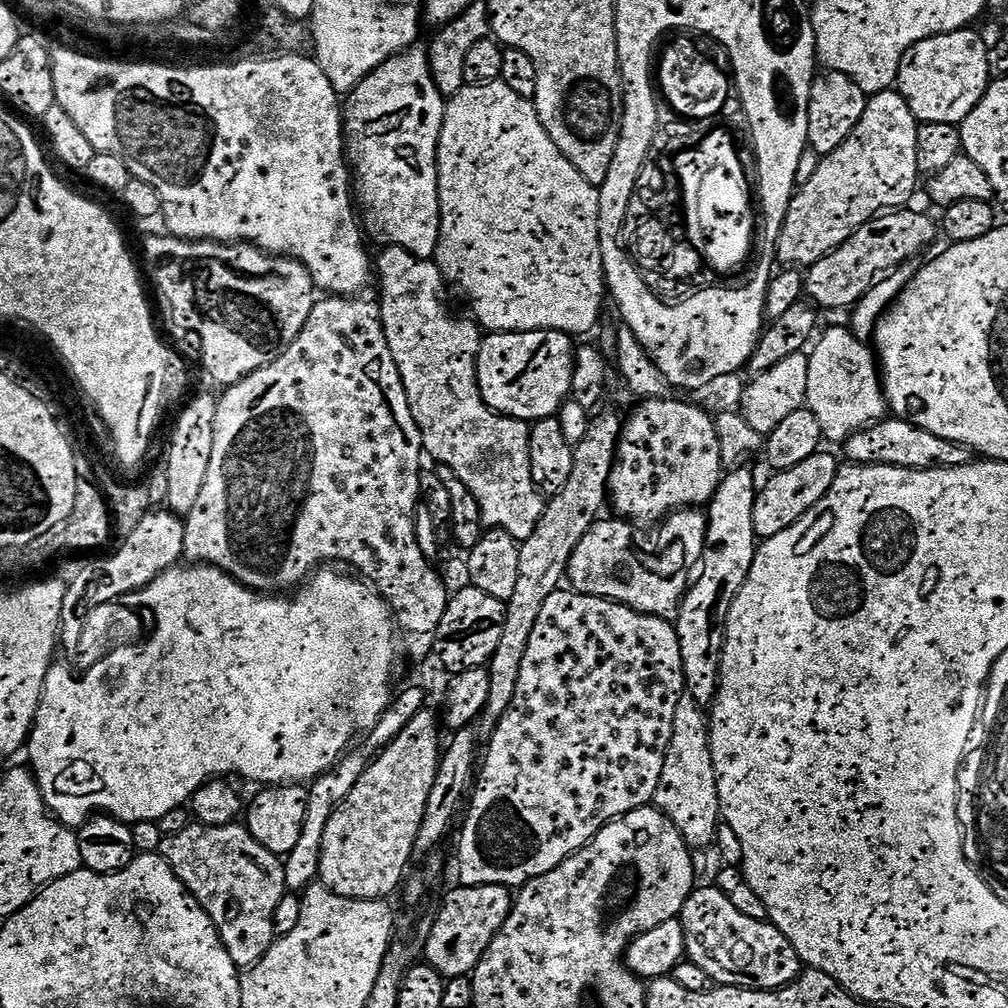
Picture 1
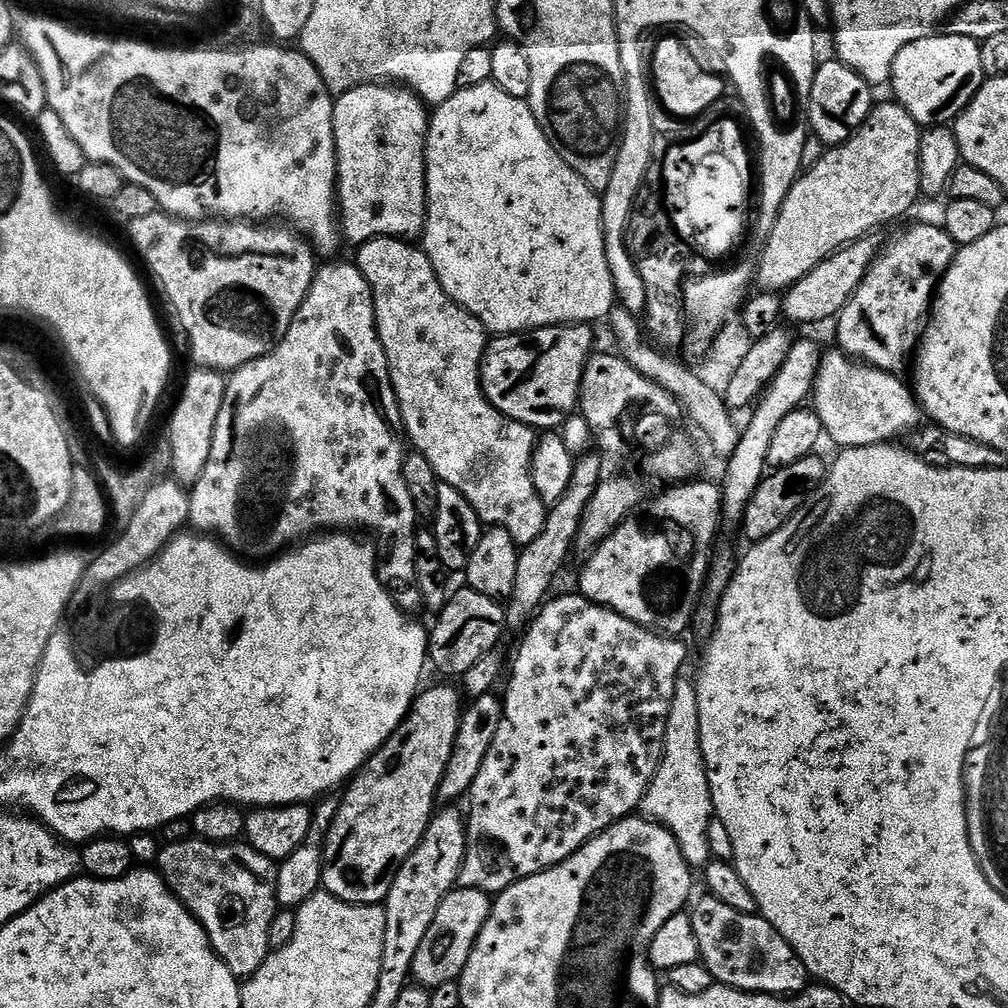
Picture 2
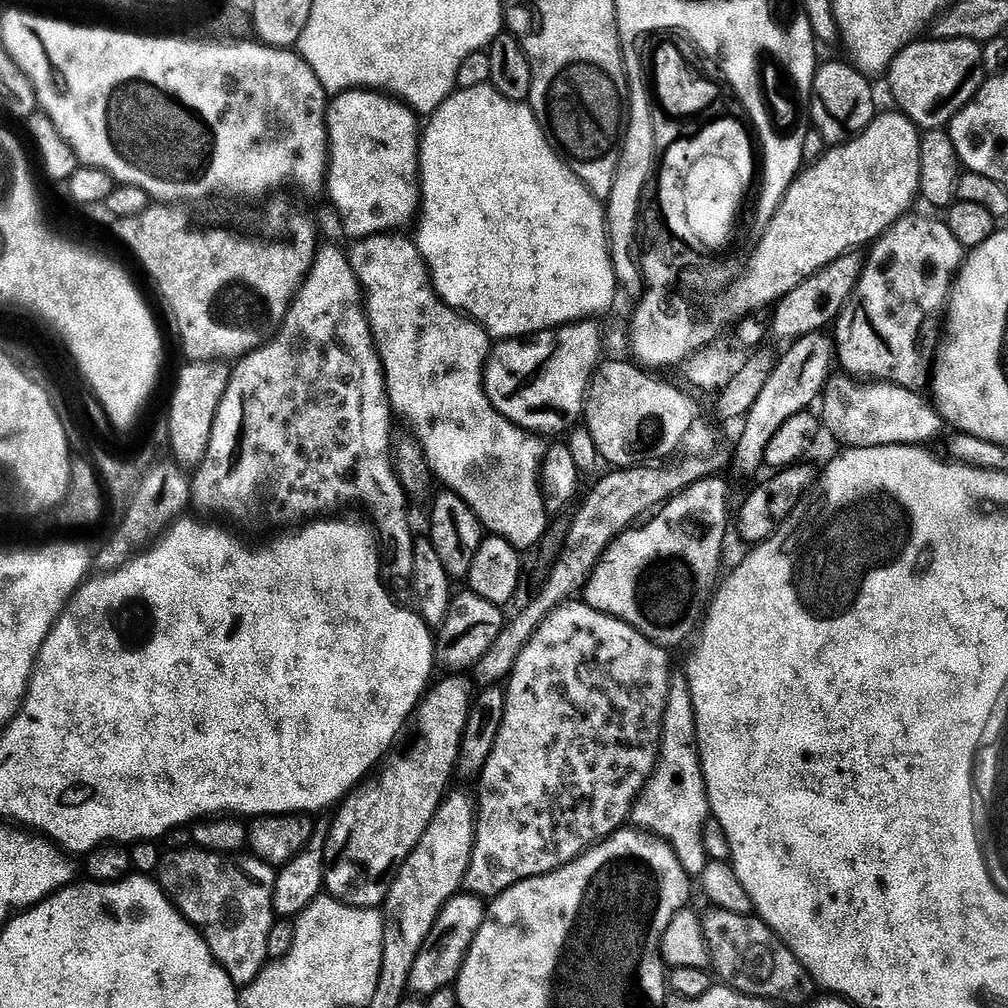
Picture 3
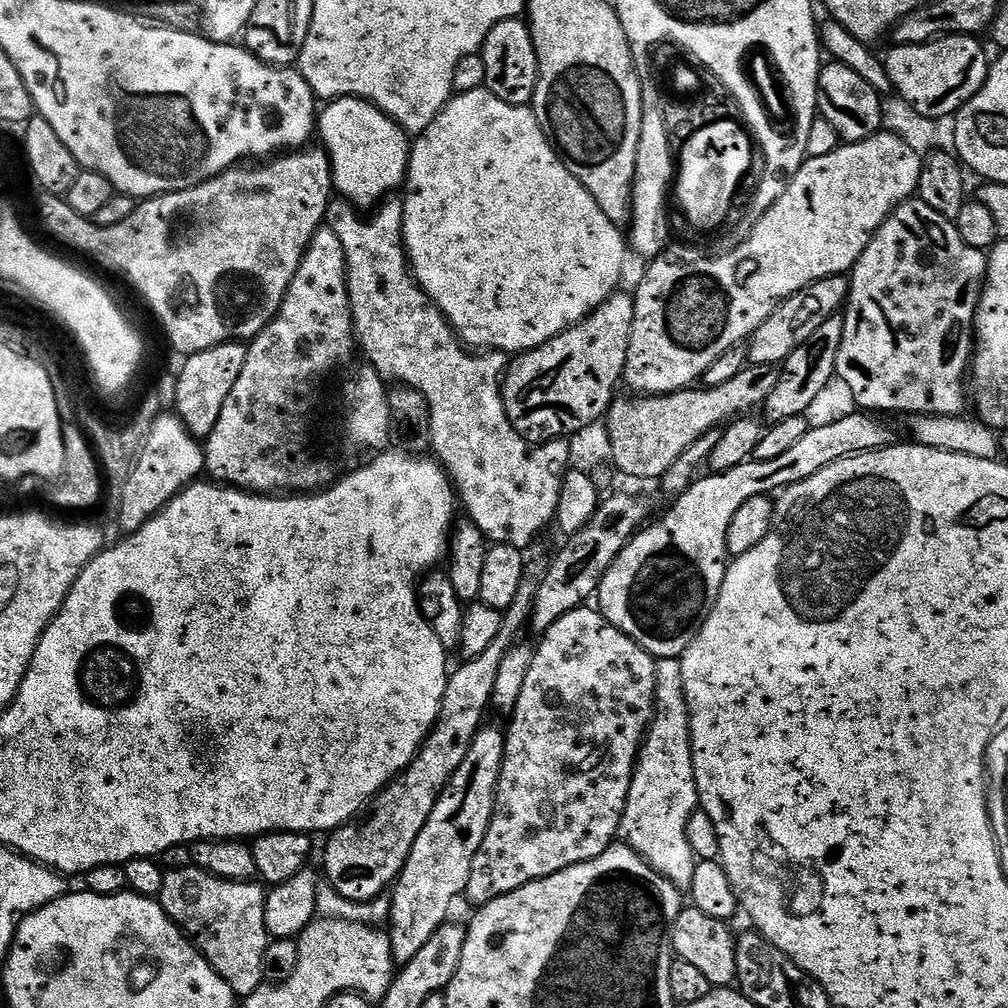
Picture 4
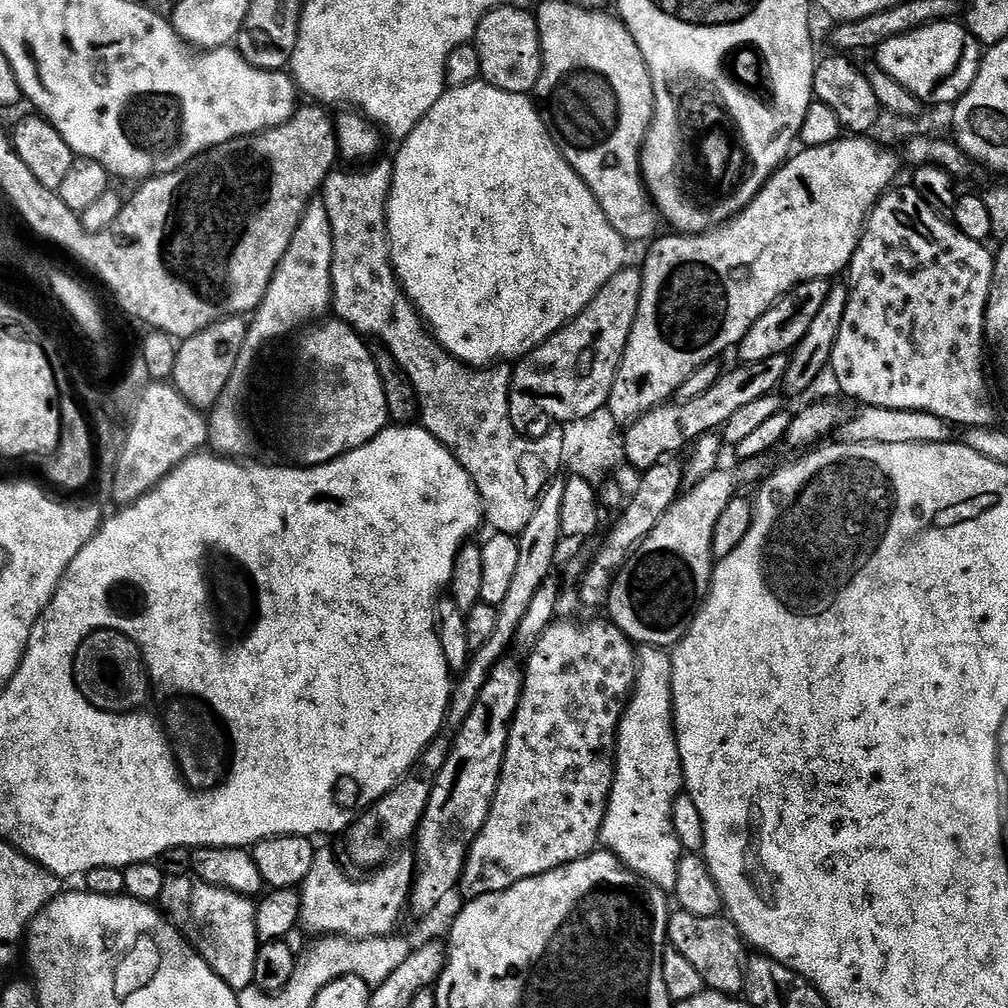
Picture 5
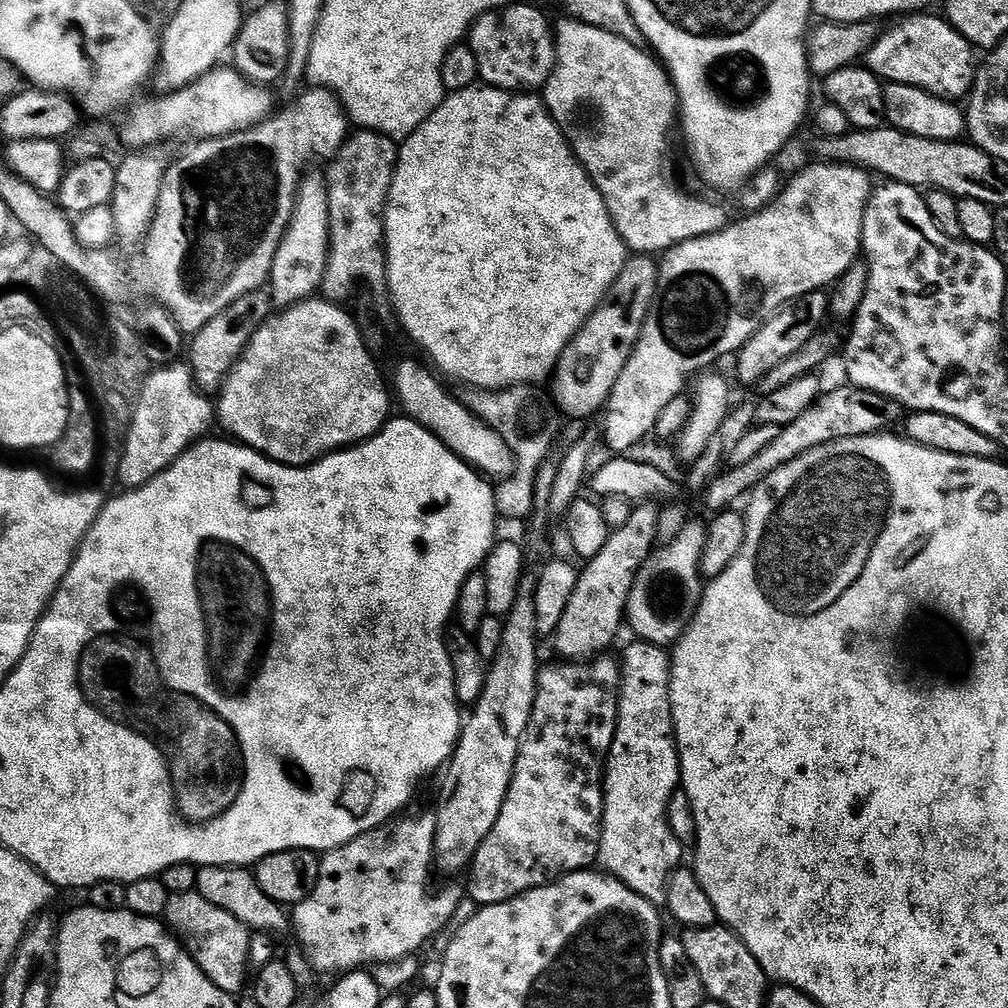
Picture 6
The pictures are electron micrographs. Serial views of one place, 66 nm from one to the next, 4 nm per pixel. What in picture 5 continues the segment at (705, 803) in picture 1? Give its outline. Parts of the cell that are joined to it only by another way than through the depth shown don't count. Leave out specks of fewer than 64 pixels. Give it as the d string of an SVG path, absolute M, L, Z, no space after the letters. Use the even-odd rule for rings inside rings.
M645 647L638 656L634 695L618 732L616 781L602 840L625 868L665 890L675 885L682 861L680 840L672 833L672 803L683 784L672 707L672 658L667 651Z

